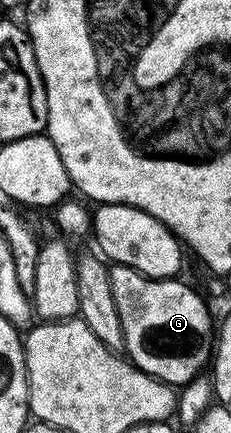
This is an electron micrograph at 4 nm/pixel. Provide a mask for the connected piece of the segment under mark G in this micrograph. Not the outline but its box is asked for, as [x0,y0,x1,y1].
[110,265,214,387]

